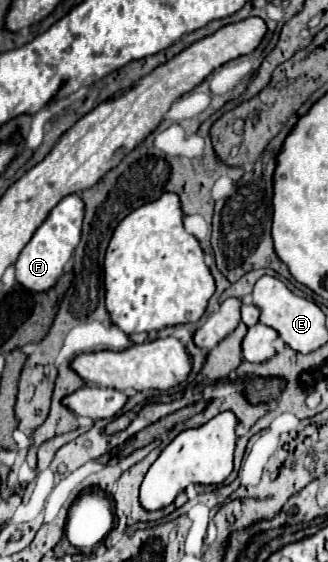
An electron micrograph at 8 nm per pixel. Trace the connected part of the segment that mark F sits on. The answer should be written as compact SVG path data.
M70 194L70 196L62 198L60 204L44 220L44 224L34 232L32 240L26 244L26 248L20 252L20 256L16 260L16 280L24 288L28 288L32 292L46 292L56 284L66 262L70 260L70 256L74 254L74 248L80 242L82 220L84 220L82 198L78 194Z

